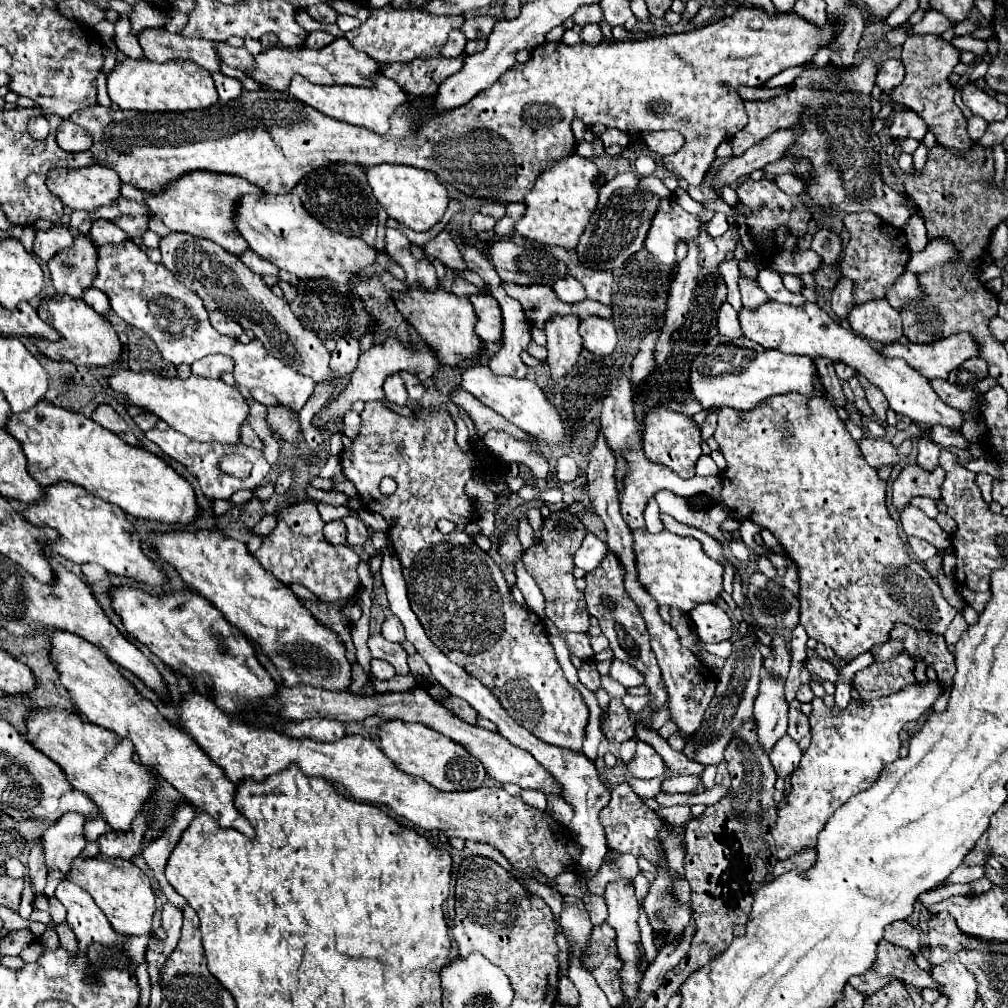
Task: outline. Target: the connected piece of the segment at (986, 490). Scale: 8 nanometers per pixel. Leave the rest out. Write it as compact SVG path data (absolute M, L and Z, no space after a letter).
M979 472L978 477L976 477L976 485L982 489L982 497L986 501L987 505L990 505L992 502L992 484L994 478L985 472Z

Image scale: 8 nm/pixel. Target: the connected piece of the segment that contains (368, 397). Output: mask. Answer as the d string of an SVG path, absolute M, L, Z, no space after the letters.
M386 339L386 343L382 347L372 347L368 351L364 351L360 355L360 361L358 361L358 367L354 369L352 377L350 377L350 383L346 385L346 389L328 405L324 407L318 415L314 415L312 423L314 425L326 425L328 421L334 421L334 419L340 419L344 415L344 411L352 409L352 403L354 401L382 401L384 400L384 392L382 383L388 375L394 375L398 371L410 371L424 381L428 377L434 375L434 371L438 369L438 359L430 353L430 351L414 351L414 349L406 349L400 341L396 339Z

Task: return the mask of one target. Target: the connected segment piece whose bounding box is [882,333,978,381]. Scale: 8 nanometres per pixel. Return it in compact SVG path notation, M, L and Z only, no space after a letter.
M956 333L936 343L890 343L882 347L884 357L900 357L908 361L926 379L948 379L948 373L970 357L978 355L978 347L968 333Z

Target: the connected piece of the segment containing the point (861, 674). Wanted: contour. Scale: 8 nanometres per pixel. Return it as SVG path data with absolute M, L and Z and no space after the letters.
M900 653L890 661L874 661L870 667L858 671L852 679L864 701L888 697L898 689L916 683L914 679L914 661L908 653Z

